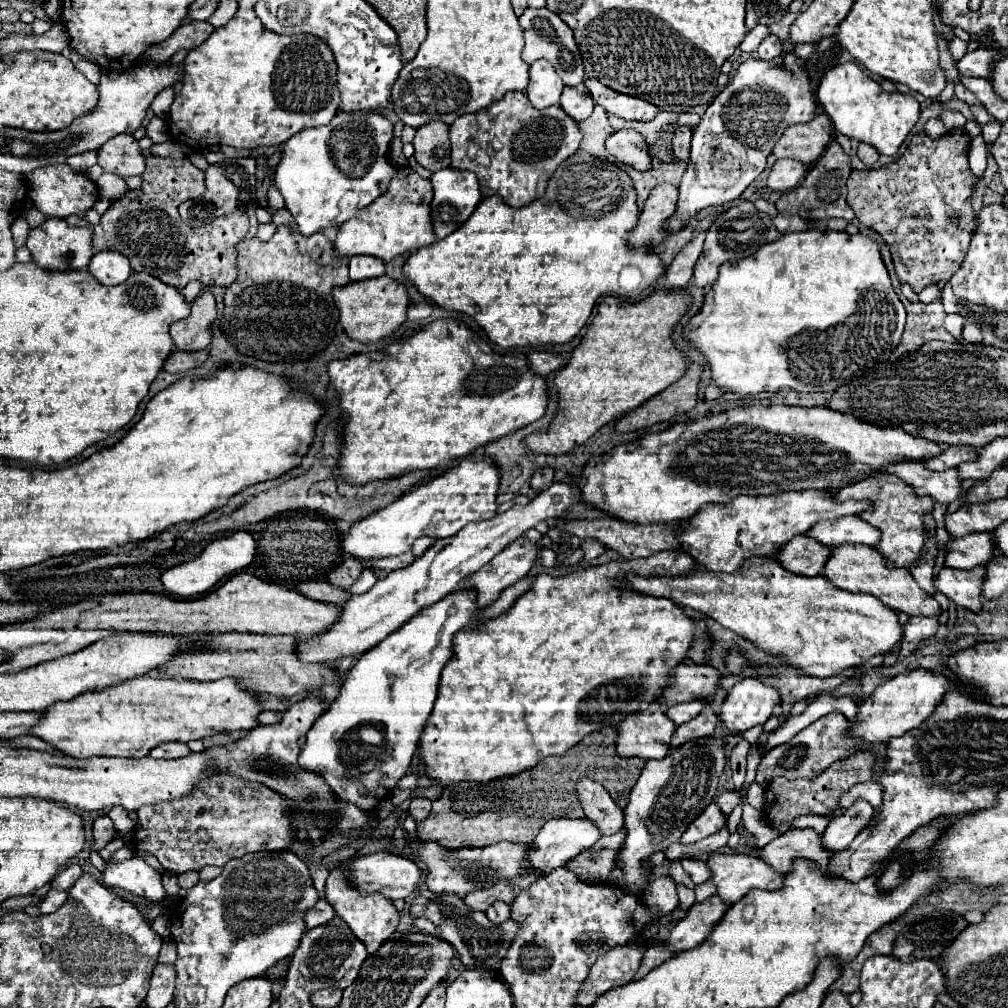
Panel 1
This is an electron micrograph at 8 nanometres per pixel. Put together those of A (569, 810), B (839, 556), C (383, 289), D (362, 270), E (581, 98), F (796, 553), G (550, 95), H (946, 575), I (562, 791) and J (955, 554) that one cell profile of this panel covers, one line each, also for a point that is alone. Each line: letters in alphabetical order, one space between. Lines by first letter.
A I
B
C
D
E
F
G
H
J

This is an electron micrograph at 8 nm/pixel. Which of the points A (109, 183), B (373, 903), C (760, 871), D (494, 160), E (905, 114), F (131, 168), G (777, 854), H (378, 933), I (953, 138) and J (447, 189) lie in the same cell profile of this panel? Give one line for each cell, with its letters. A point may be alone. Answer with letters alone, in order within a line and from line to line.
A
B H
C
D
E
F
G
I
J

